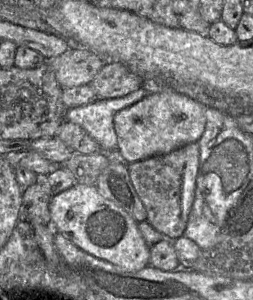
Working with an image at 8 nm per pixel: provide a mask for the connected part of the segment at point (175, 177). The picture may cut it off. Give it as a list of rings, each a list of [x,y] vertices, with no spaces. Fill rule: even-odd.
[[[198,142],[181,146],[174,151],[128,164],[131,182],[142,201],[147,222],[171,240],[183,236],[195,197],[199,168]]]

